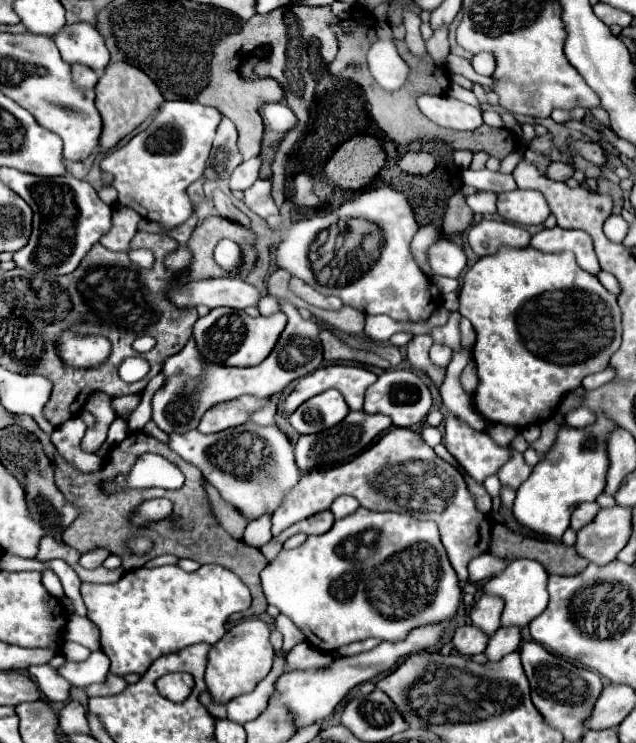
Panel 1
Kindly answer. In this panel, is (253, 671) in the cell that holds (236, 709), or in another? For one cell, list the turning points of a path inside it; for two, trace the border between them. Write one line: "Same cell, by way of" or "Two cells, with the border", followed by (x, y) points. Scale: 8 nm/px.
Two cells, with the border (227, 705), (233, 698), (252, 692), (257, 687), (257, 684), (269, 675), (274, 666), (274, 657), (277, 654)

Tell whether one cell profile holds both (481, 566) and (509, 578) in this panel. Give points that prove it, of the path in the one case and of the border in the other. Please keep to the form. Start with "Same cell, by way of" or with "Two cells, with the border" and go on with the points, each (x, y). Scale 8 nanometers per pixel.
Two cells, with the border (480, 585), (503, 572), (510, 564), (510, 561)

